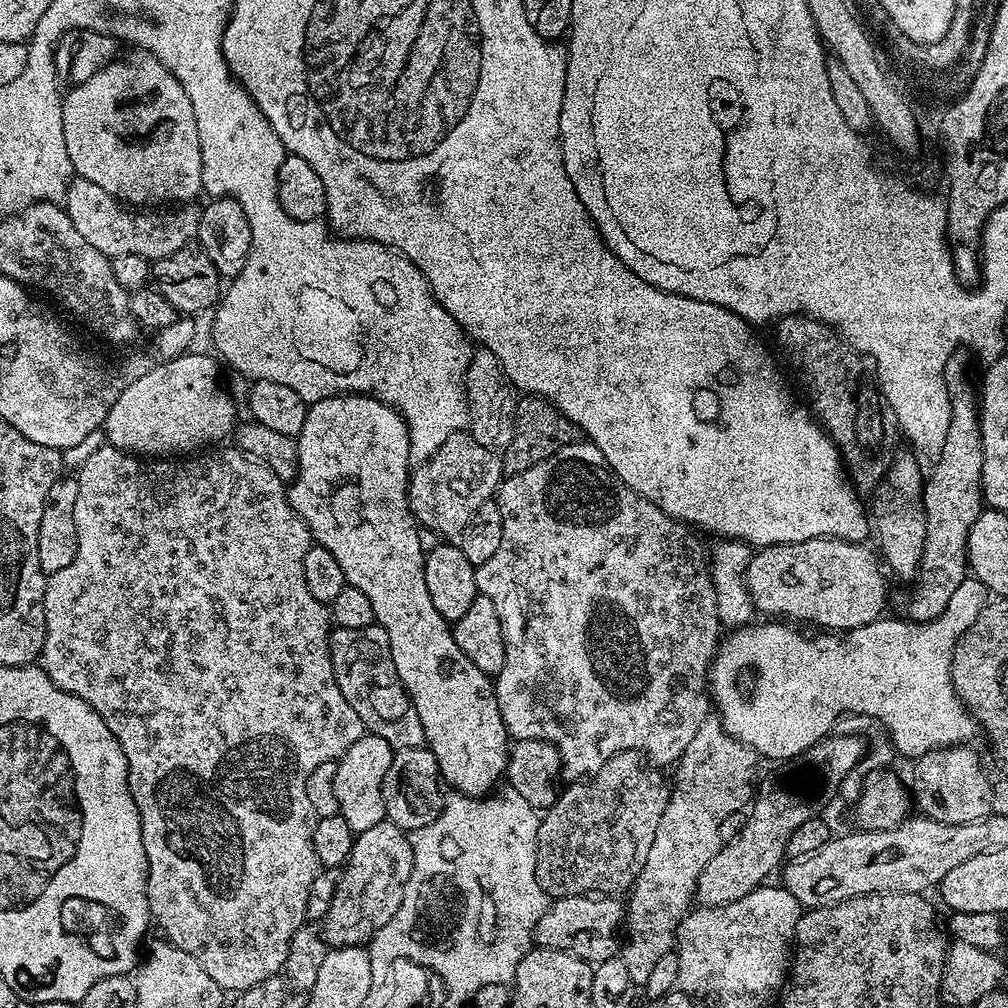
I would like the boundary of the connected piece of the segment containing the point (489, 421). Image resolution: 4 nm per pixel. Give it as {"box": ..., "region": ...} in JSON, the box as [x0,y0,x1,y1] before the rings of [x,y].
{"box":[464,347,518,450],"region":[[[477,347],[466,366],[464,385],[468,395],[468,426],[474,442],[493,450],[503,450],[516,429],[516,401],[518,390],[504,372],[500,360],[490,350]]]}

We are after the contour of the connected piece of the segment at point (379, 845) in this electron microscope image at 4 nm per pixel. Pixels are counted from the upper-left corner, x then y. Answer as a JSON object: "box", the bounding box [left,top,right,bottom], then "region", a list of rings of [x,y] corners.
{"box":[322,818,414,949],"region":[[[387,818],[378,822],[378,826],[370,826],[370,830],[358,833],[352,842],[347,867],[340,872],[333,900],[322,921],[322,935],[329,949],[367,945],[376,932],[382,930],[382,926],[386,926],[386,922],[390,922],[394,914],[398,914],[398,906],[402,906],[402,894],[413,866],[414,850],[409,833],[391,824]]]}

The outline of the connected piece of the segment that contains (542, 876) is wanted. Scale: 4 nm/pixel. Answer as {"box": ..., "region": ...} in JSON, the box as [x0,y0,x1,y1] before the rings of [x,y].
{"box":[536,752,669,897],"region":[[[620,752],[611,756],[594,775],[569,783],[561,791],[554,806],[541,815],[536,839],[536,877],[545,897],[616,896],[631,889],[650,855],[650,845],[668,801],[669,785],[655,771],[659,772],[646,763],[641,753]]]}

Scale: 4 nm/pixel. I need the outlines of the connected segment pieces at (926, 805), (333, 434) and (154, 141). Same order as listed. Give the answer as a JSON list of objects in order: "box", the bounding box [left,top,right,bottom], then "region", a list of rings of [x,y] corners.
[{"box":[910,746,992,824],"region":[[[953,746],[950,748],[935,748],[915,757],[912,768],[912,784],[910,780],[910,792],[914,802],[920,806],[919,811],[929,820],[937,820],[943,824],[970,824],[979,820],[987,820],[992,815],[992,785],[988,780],[980,760],[972,746]]]},{"box":[287,394,510,798],"region":[[[341,394],[338,396],[327,396],[318,402],[308,405],[306,422],[302,422],[300,435],[295,437],[296,453],[298,454],[298,466],[296,467],[296,478],[287,485],[288,501],[298,515],[304,519],[306,526],[312,532],[312,539],[315,543],[321,544],[330,554],[334,554],[334,559],[338,561],[338,566],[342,566],[342,574],[347,587],[362,590],[366,598],[370,598],[370,606],[374,606],[376,624],[383,628],[388,634],[388,645],[394,658],[394,666],[398,670],[398,678],[404,684],[404,689],[408,691],[408,697],[412,699],[414,710],[418,710],[418,718],[422,718],[422,730],[424,731],[424,742],[427,748],[434,754],[434,758],[440,767],[440,775],[443,783],[449,789],[455,790],[461,796],[475,796],[484,798],[493,791],[496,779],[505,775],[508,767],[508,750],[510,747],[510,737],[506,726],[502,722],[502,714],[498,710],[496,701],[496,690],[493,681],[462,650],[458,650],[458,642],[454,642],[449,621],[434,610],[434,602],[430,602],[430,593],[426,590],[426,574],[424,573],[424,558],[426,555],[425,545],[420,545],[421,529],[412,516],[412,511],[408,505],[408,478],[410,475],[410,438],[408,437],[408,427],[400,416],[400,413],[388,404],[383,404],[380,400],[375,400],[372,396],[363,394]]]},{"box":[62,50,202,206],"region":[[[132,50],[125,60],[117,58],[112,63],[105,64],[92,78],[86,78],[86,82],[71,85],[63,93],[63,103],[62,134],[66,134],[66,154],[70,154],[72,171],[79,179],[94,182],[94,186],[102,186],[106,194],[128,206],[172,206],[177,202],[195,201],[197,199],[195,196],[201,195],[202,150],[198,142],[198,122],[194,122],[194,106],[190,106],[190,98],[178,82],[178,78],[174,78],[172,71],[157,56],[143,50]]]}]

